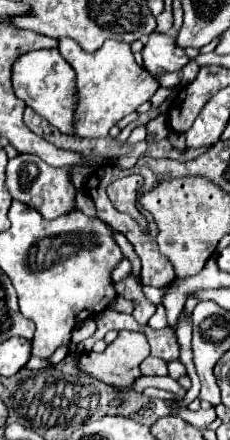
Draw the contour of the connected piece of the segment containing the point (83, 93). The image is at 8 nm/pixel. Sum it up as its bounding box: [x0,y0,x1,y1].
[57,37,159,137]

